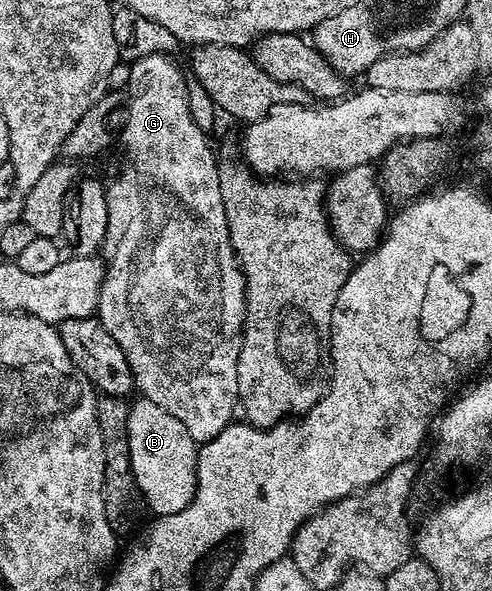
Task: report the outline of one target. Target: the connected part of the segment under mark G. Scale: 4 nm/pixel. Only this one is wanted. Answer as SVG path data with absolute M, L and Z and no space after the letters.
M157 52L133 61L130 68L131 100L124 104L126 117L122 120L122 152L126 161L122 169L106 184L108 198L108 230L100 249L104 261L106 277L102 280L102 288L98 292L98 310L96 318L116 338L120 350L128 358L128 366L134 375L135 389L145 399L156 402L156 406L164 406L168 414L180 418L193 438L194 443L201 446L216 438L220 430L224 430L235 419L239 407L238 383L236 382L236 366L240 362L242 349L242 331L246 325L246 277L242 275L242 267L238 265L238 255L234 253L232 238L228 232L228 218L224 210L224 198L220 198L220 178L218 177L218 156L210 149L207 133L196 126L192 118L192 110L188 106L187 77L182 76L178 64L169 55Z

